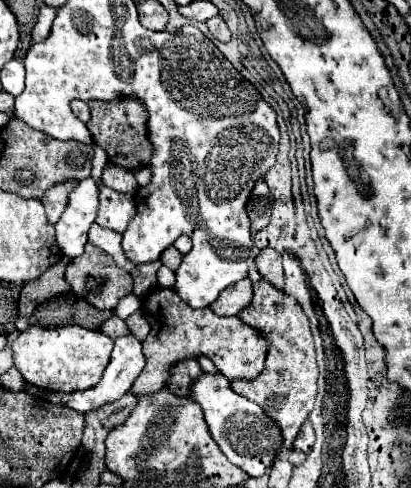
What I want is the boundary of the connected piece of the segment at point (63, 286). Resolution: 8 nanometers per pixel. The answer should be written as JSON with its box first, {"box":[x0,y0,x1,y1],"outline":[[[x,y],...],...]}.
{"box":[19,256,69,316],"outline":[[[63,256],[57,264],[53,264],[47,272],[39,276],[39,280],[25,284],[19,298],[19,316],[29,316],[39,304],[45,300],[69,292],[69,284],[65,280],[65,268],[69,264],[69,258]]]}

